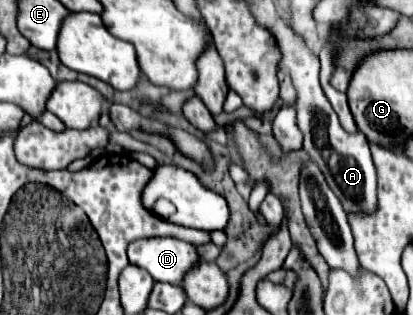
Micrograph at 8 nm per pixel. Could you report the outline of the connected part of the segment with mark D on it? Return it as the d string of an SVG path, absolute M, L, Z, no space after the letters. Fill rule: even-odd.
M171 236L139 238L127 248L129 262L147 270L155 282L181 286L191 272L191 266L201 262L197 246Z

